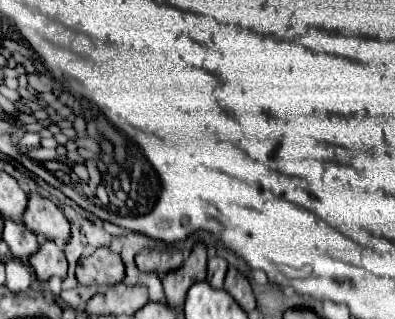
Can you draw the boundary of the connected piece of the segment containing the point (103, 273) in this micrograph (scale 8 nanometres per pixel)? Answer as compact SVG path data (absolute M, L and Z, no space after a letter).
M97 248L91 256L83 256L77 262L77 282L83 286L115 286L123 282L125 278L125 266L117 252L111 252L109 248Z

